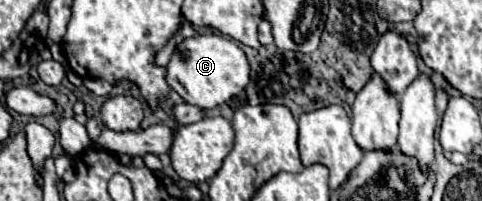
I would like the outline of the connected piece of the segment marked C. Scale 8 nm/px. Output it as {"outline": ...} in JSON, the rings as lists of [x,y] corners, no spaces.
{"outline":[[[200,33],[178,43],[166,67],[166,83],[176,89],[186,103],[202,109],[214,109],[216,105],[226,103],[238,95],[248,81],[250,65],[244,51],[238,47],[238,43],[214,33]]]}

